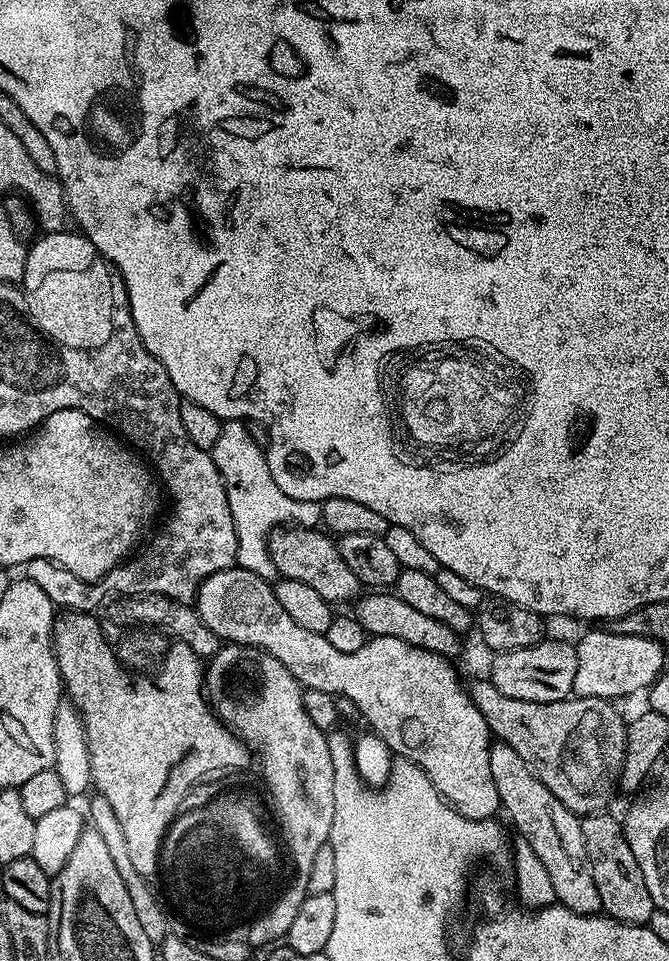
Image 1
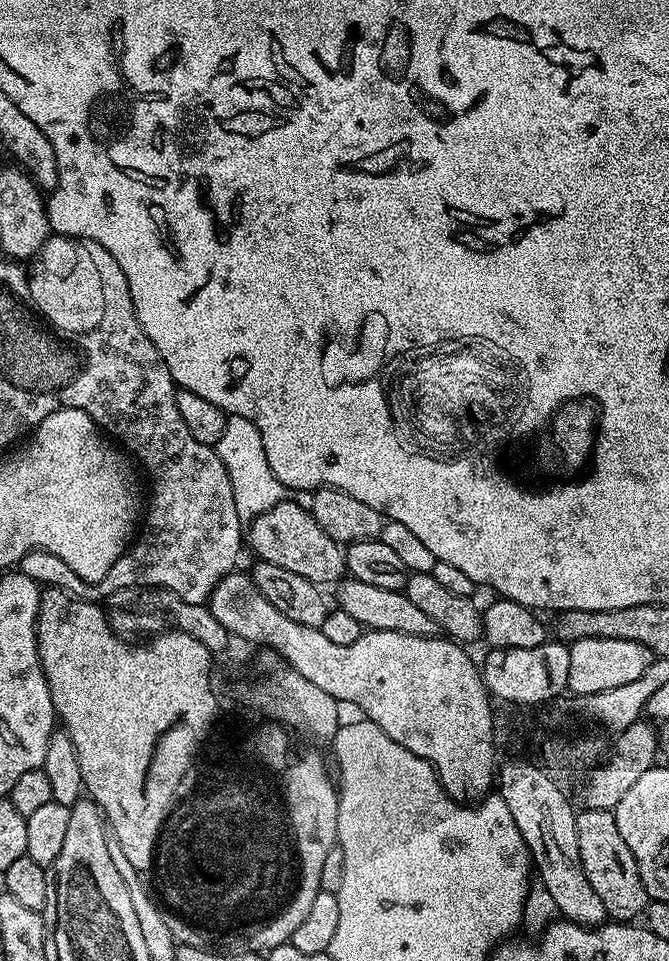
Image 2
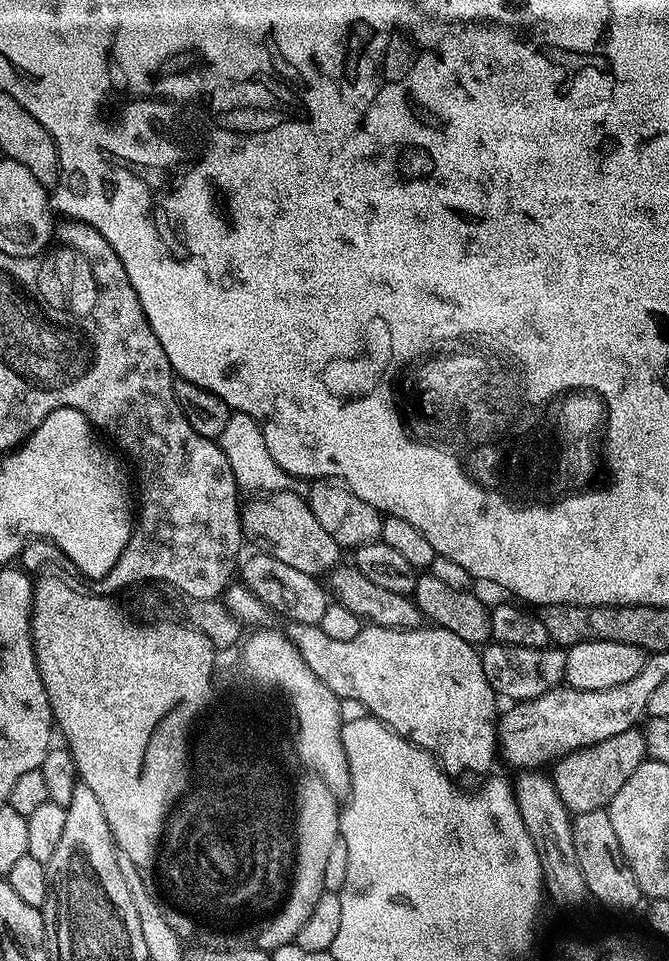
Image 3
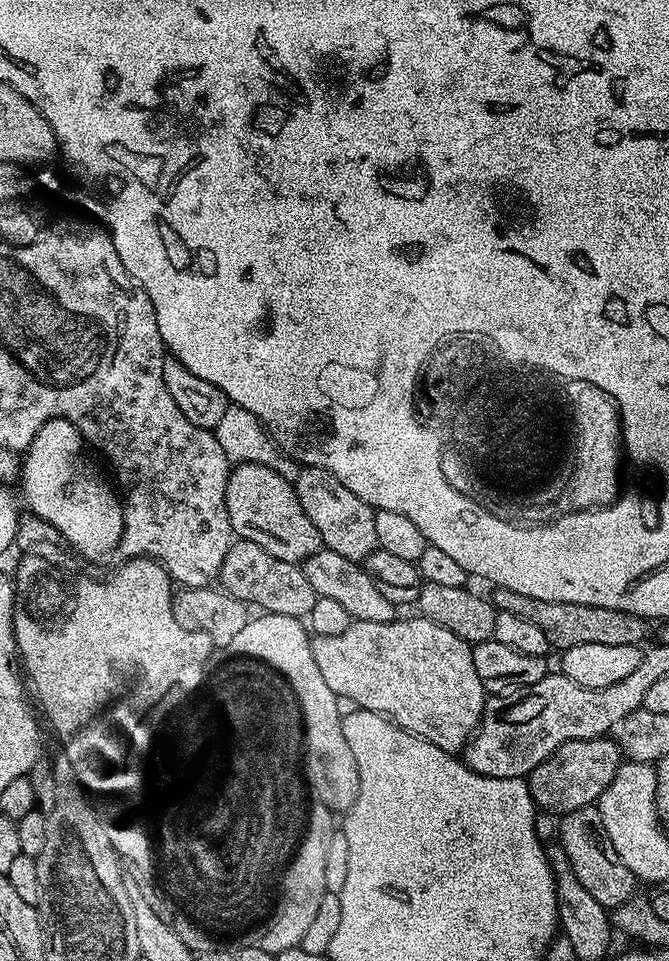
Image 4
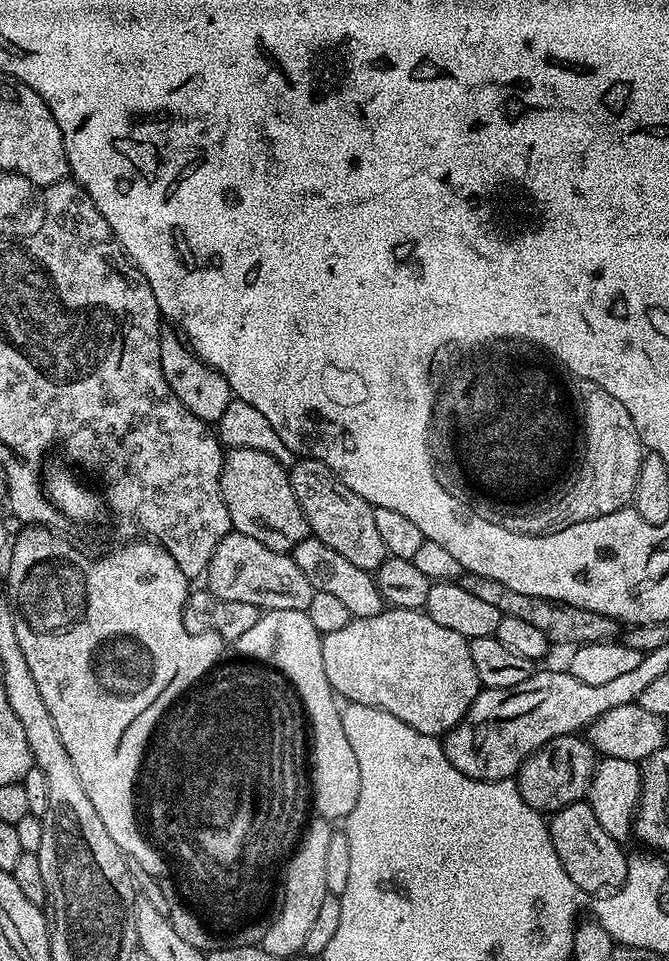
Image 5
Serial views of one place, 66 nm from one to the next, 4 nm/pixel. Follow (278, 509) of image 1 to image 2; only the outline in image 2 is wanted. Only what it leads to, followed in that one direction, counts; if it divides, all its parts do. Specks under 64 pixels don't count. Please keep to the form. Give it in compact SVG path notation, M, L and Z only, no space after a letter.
M228 416L225 430L218 438L215 449L218 458L222 458L222 466L226 466L226 474L230 474L230 486L234 490L234 506L241 521L250 522L258 514L285 500L285 486L278 480L274 470L270 470L270 462L266 462L266 449L262 447L262 434L258 426L250 422L250 418Z

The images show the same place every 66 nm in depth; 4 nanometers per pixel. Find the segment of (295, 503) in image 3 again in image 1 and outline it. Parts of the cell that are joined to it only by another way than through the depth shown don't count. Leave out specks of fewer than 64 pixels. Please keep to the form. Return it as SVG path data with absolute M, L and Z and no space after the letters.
M281 526L268 537L268 553L277 573L283 579L302 582L312 587L333 606L339 606L343 600L355 601L361 595L362 585L359 578L354 574L354 570L350 570L350 566L346 566L346 562L342 562L337 541L327 531Z

